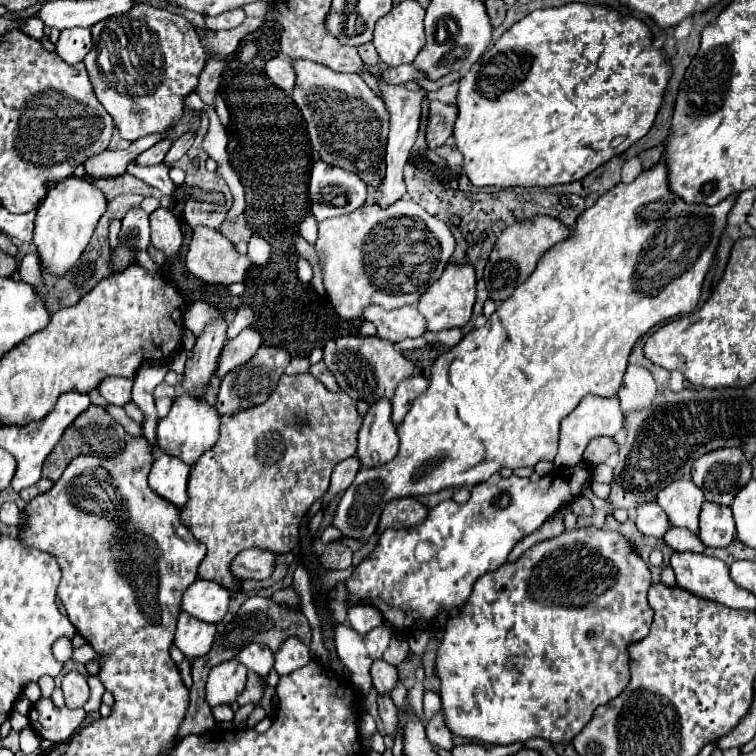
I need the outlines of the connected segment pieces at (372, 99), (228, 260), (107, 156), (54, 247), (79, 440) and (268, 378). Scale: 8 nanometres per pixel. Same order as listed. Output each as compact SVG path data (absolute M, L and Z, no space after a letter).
M296 58L292 60L296 70L296 84L292 98L310 132L310 144L314 152L328 160L328 164L340 164L346 170L358 172L370 188L384 176L384 158L378 150L386 148L388 138L388 110L384 100L376 96L358 74L336 72L324 64Z
M198 226L192 230L192 242L190 242L188 252L186 252L186 268L190 274L194 274L196 278L200 278L208 284L228 286L233 283L244 282L244 276L250 268L250 260L248 260L248 256L238 254L234 250L234 244L226 236L222 236L218 230Z
M170 130L160 132L160 134L144 136L144 138L136 140L136 142L132 142L126 150L116 150L116 152L104 150L102 154L98 154L98 156L90 158L88 162L84 162L84 164L86 164L86 174L88 174L90 178L96 178L96 180L122 176L122 174L126 172L126 164L128 164L128 162L136 160L136 156L138 156L140 152L148 150L150 146L154 146L156 142L160 142L162 138L166 138L168 132L170 132Z
M70 176L54 184L36 212L34 244L38 246L42 266L48 268L54 276L62 276L66 270L70 270L70 266L88 246L94 228L104 212L106 212L106 196L100 188L96 188L94 180Z
M92 404L86 412L82 412L74 420L74 424L70 424L66 428L60 442L54 446L54 452L50 452L50 456L46 458L46 462L42 466L42 478L50 478L52 482L56 482L62 476L62 472L66 470L66 466L72 462L72 458L76 458L80 454L90 454L90 456L98 456L98 458L110 458L110 456L116 456L116 454L124 452L126 442L128 440L126 440L124 428L118 422L114 422L102 406Z
M262 346L250 362L234 368L234 372L230 370L222 378L220 392L218 392L216 410L220 412L220 416L232 416L232 414L236 414L240 410L246 410L246 408L252 408L252 406L262 404L274 392L274 388L278 386L278 380L284 374L288 362L290 362L290 354L286 350Z

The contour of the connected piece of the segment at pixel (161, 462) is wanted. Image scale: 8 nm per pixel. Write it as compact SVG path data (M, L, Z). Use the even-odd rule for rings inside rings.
M160 454L152 464L148 484L164 500L172 502L176 508L184 508L188 502L188 492L186 492L188 474L190 474L188 464L184 464L174 456Z

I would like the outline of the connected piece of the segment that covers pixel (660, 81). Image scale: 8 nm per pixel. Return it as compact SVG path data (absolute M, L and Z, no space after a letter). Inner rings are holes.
M572 2L560 8L544 8L544 10L534 10L526 18L518 20L510 30L506 30L490 50L486 50L478 64L474 64L462 78L460 78L460 88L456 96L456 106L458 106L458 120L454 124L454 140L456 140L456 150L462 152L462 170L468 176L468 180L474 186L498 186L498 188L530 188L530 186L556 186L556 184L570 184L576 180L582 180L588 176L592 170L596 170L600 164L608 162L612 156L622 154L630 144L640 140L642 136L648 134L648 130L654 124L654 118L660 110L662 104L662 92L668 84L668 78L672 74L672 68L668 60L662 58L660 50L652 46L652 34L648 26L634 18L634 16L622 16L620 12L608 8L608 6L598 6L598 4L582 4L582 2ZM616 136L624 136L626 140L622 146L612 148L612 140Z

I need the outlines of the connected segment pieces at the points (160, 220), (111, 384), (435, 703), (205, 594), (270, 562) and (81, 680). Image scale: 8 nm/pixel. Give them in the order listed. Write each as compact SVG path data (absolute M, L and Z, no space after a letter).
M158 208L150 214L150 230L152 230L152 244L162 250L168 258L174 256L182 246L182 230L176 216L166 210Z
M106 378L98 386L98 392L108 400L108 404L114 404L114 406L128 404L130 390L132 390L132 380L126 380L126 378Z
M434 692L424 694L424 722L434 718L440 712L440 696Z
M196 580L182 598L182 610L204 622L220 622L230 604L230 592L212 580Z
M252 548L252 550L244 550L242 554L238 554L232 560L230 572L238 580L248 580L248 578L264 580L264 578L268 578L272 574L274 562L276 562L274 552Z
M68 672L62 678L62 690L68 708L82 708L90 696L90 688L86 684L86 676L80 672Z

